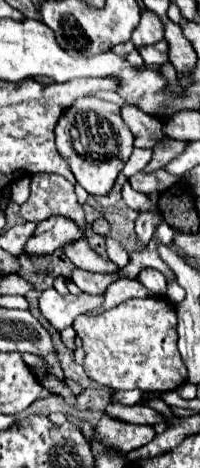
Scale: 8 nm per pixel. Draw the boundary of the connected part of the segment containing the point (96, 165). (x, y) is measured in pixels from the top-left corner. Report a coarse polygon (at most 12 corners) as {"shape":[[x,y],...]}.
{"shape":[[69,106],[57,150],[91,196],[107,196],[133,152],[119,106]]}

